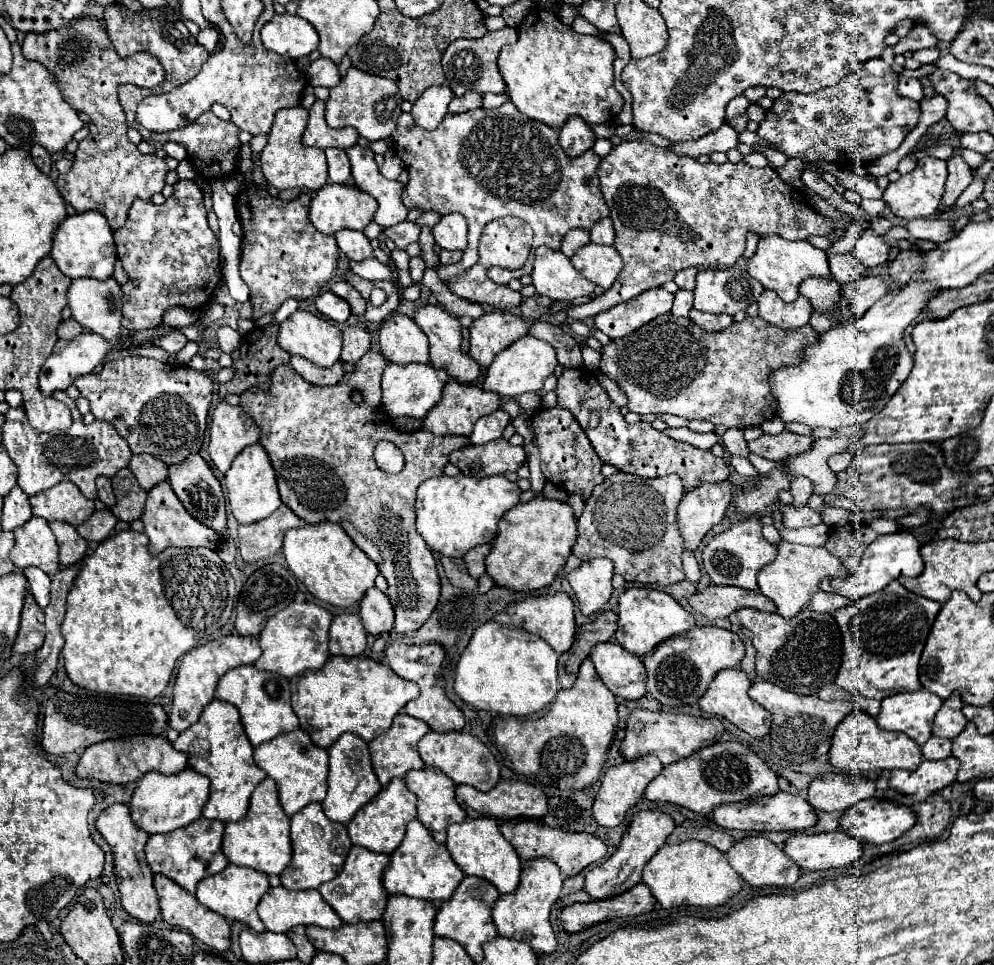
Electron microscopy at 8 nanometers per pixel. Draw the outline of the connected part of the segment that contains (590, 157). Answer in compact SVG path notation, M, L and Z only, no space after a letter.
M506 101L498 109L474 109L460 115L448 113L434 131L420 129L410 113L402 113L398 117L396 131L392 133L392 149L402 159L410 175L402 197L408 209L436 211L440 215L462 213L468 221L468 249L464 249L460 263L452 267L440 267L438 275L442 281L448 281L476 265L478 237L484 225L494 219L506 215L520 217L530 223L536 245L560 249L560 241L570 229L590 229L596 221L608 217L610 213L598 187L596 169L600 165L600 157L592 149L588 149L580 157L568 157L560 149L558 133L552 127L524 117L510 101Z

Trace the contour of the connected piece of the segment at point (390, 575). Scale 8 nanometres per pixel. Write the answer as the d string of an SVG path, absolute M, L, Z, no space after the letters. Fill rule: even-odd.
M370 351L356 363L356 371L344 375L344 379L338 385L318 387L318 385L310 385L308 381L304 381L290 365L280 365L272 375L272 387L268 391L248 389L246 393L240 395L240 399L242 399L242 409L260 427L260 445L268 451L270 461L274 465L282 503L288 505L306 523L350 521L356 525L356 529L360 533L368 535L374 541L374 545L380 549L380 559L376 563L378 563L380 573L388 581L386 595L390 597L390 603L396 611L394 631L400 635L406 635L406 633L420 629L420 625L424 625L424 621L428 621L428 617L432 615L432 611L438 603L438 597L440 597L440 577L436 571L434 555L414 527L414 523L416 523L416 517L414 517L416 489L426 479L442 475L444 473L442 469L448 463L448 455L460 447L466 447L470 443L470 439L454 437L454 435L438 437L426 429L418 429L412 433L398 431L380 405L380 397L382 397L380 379L382 379L384 367L386 367L386 359L380 353ZM352 391L362 393L364 405L352 403L352 399L350 399ZM382 439L392 441L398 449L402 449L402 453L406 457L402 473L392 475L392 473L378 469L378 465L372 457L372 451L374 451L376 443Z

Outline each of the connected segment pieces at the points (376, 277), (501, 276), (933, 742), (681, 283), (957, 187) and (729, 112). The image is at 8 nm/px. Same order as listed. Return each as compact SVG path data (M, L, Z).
M372 257L368 261L348 261L348 265L356 275L360 275L368 281L380 281L380 279L388 279L392 275L390 273L392 269L384 267L384 263L380 263L376 257Z
M518 269L518 271L488 271L488 277L492 279L492 281L496 281L496 283L508 283L510 279L518 279L518 277L522 277L522 275L528 275L528 271L526 269Z
M930 737L922 745L924 759L946 759L952 755L952 741L942 739L942 737Z
M688 267L688 269L682 269L680 273L676 273L676 277L674 277L674 281L676 281L676 285L680 287L680 289L694 289L694 285L696 285L696 273L698 273L698 269L694 269L694 267Z
M956 149L954 157L948 159L948 179L946 179L946 191L942 195L942 205L952 207L972 179L974 177L970 173L970 167L960 157L960 149Z
M744 95L734 97L734 99L728 103L728 107L726 107L726 119L730 121L730 119L734 119L734 117L746 113L748 107L750 107L750 101L748 101Z

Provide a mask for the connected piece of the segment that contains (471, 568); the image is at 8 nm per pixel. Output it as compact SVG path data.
M478 545L476 549L470 549L466 555L464 555L464 563L466 563L466 569L470 573L470 577L478 579L480 575L484 575L484 559L490 551L490 545Z

